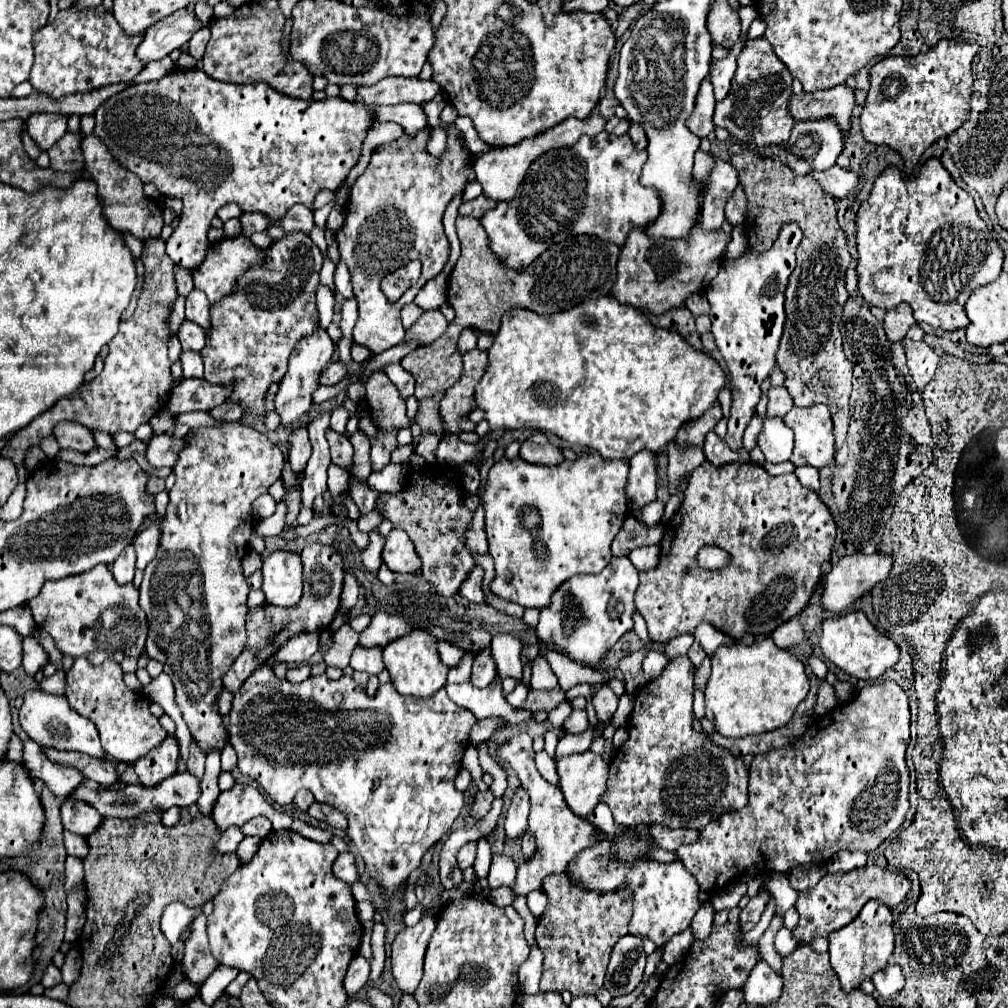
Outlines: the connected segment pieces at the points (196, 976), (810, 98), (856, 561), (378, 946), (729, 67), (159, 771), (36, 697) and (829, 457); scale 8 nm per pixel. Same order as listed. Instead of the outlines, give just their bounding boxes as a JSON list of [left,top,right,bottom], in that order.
[[182,915,218,983],[788,85,854,135],[820,553,892,613],[370,923,386,979],[710,47,738,101],[134,735,180,787],[20,689,104,759],[784,403,834,469]]

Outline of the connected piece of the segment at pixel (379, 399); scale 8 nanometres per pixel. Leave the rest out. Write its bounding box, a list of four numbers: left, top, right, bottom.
[366,371,412,431]

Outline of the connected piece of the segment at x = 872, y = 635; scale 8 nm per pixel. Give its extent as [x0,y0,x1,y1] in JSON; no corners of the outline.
[820,611,898,679]

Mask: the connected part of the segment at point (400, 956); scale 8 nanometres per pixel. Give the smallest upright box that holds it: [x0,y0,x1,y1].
[392,895,440,993]

